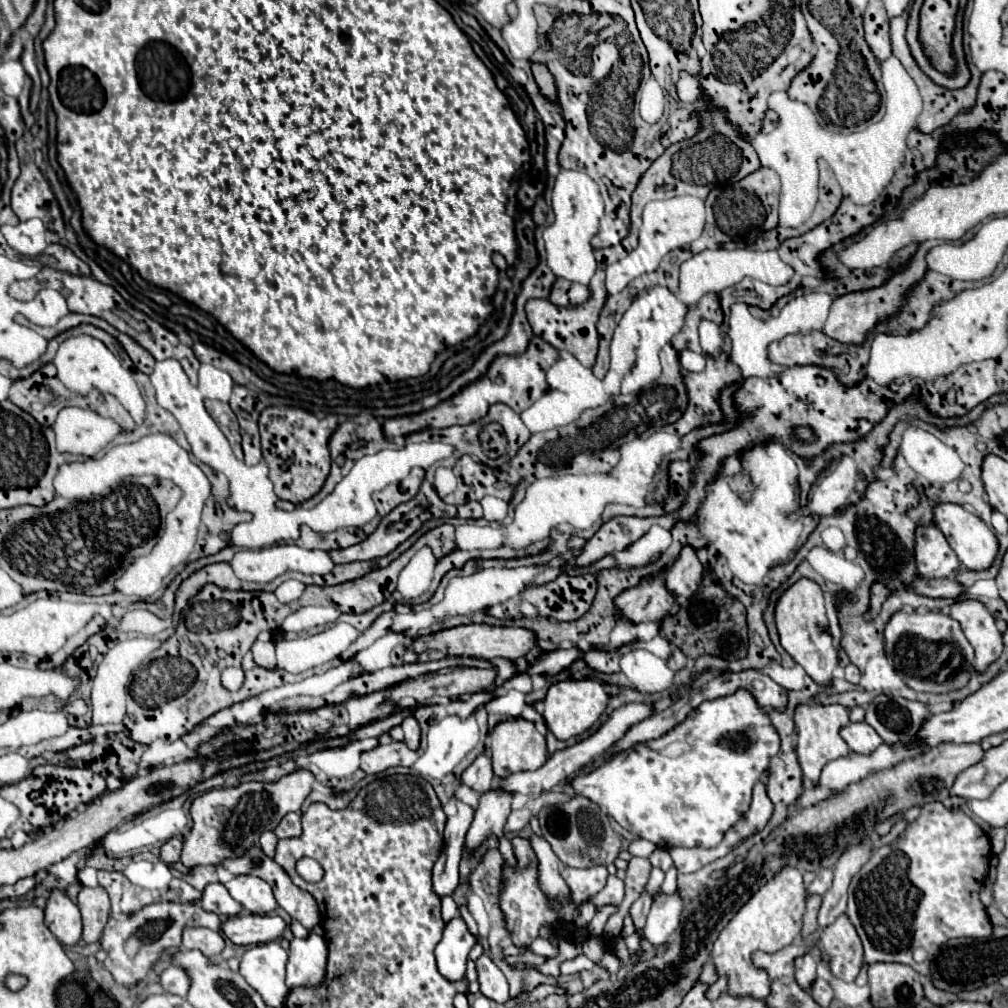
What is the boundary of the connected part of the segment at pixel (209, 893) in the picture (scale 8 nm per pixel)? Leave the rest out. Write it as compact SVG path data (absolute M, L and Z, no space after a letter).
M214 882L214 884L208 884L202 892L202 908L208 910L208 912L216 912L220 916L238 916L242 912L242 906L240 902L236 902L230 892L226 890L224 884L220 882Z

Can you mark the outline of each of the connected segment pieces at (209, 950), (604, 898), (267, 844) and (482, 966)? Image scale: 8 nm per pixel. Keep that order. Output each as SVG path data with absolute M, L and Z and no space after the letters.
M186 928L182 932L182 946L202 950L206 956L218 956L224 948L224 938L220 932L208 928Z
M608 876L608 884L604 886L604 890L592 898L596 906L620 904L622 900L624 900L624 882L618 876Z
M266 832L266 834L262 834L262 838L260 838L260 846L262 846L262 850L264 850L264 854L266 856L274 856L274 850L276 850L276 842L278 842L278 838L276 838L276 834L274 832Z
M482 954L476 960L476 970L478 970L478 982L480 982L480 992L486 998L492 998L496 1002L506 1002L508 996L508 982L502 970L492 962L488 954Z

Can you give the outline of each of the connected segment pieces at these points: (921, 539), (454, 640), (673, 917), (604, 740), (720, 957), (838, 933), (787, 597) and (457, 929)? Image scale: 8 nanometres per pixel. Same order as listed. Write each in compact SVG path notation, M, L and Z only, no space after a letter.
M934 524L918 526L914 556L918 574L922 578L952 578L960 568L958 556Z
M466 624L466 626L454 626L444 628L428 636L418 636L408 646L410 652L416 654L430 654L430 652L442 652L446 656L474 656L474 658L506 658L516 660L524 656L528 650L536 648L536 638L526 628L506 628L506 626L488 626L488 624Z
M658 894L652 910L648 914L648 922L644 928L644 936L654 944L654 946L662 946L666 942L666 938L678 928L680 922L680 910L682 910L682 896L676 894Z
M650 702L624 704L624 706L616 708L616 710L608 716L608 720L606 720L594 734L590 734L588 738L584 738L584 740L580 740L580 742L576 742L574 746L568 746L568 748L564 748L564 750L556 750L552 756L548 756L548 760L544 762L544 766L540 766L538 770L522 772L522 774L510 774L510 776L508 776L506 780L502 780L498 786L504 788L504 790L508 790L508 792L512 792L512 794L520 792L520 794L526 794L526 796L536 796L536 794L540 794L540 792L544 792L544 790L552 790L554 786L558 786L558 784L562 784L564 780L568 780L570 776L574 776L582 766L586 766L588 762L592 762L594 758L602 756L602 754L604 754L608 748L612 748L634 724L638 724L638 722L650 718L652 714L654 714L654 704L650 704Z
M784 866L758 894L754 894L736 916L724 926L718 940L714 942L712 960L716 964L718 974L728 976L728 992L734 996L756 996L766 998L770 994L770 978L764 970L756 970L750 962L752 952L778 952L780 948L792 944L802 930L802 914L806 910L806 886L802 878L802 870L794 866Z
M846 914L838 916L834 924L826 926L820 936L820 950L830 960L832 976L846 982L854 982L862 966L862 942L854 930L854 924Z
M800 578L776 600L774 614L782 648L806 670L810 678L818 684L828 684L832 670L838 666L838 652L832 644L832 636L824 632L828 628L828 618L822 588L810 578Z
M460 916L452 918L444 928L440 944L436 946L436 962L440 974L448 980L464 978L468 952L476 944L480 944L480 938L468 932L466 922Z

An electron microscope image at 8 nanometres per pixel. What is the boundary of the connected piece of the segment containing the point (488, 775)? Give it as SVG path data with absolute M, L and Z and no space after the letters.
M480 754L462 774L462 784L470 786L476 792L486 792L492 788L492 780L494 780L494 772L490 766L490 756L488 754Z

